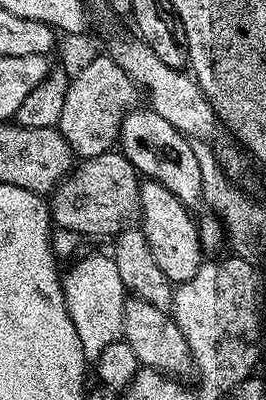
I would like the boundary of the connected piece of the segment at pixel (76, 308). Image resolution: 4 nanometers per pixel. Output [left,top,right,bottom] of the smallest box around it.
[63,252,126,360]

